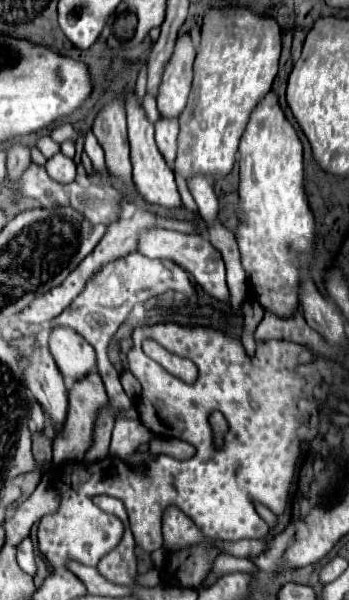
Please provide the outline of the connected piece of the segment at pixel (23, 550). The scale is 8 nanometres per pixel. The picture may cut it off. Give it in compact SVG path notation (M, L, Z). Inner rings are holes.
M30 538L22 540L22 544L18 546L18 564L26 574L30 574L30 576L36 574L36 560L34 560L34 550L32 550Z

